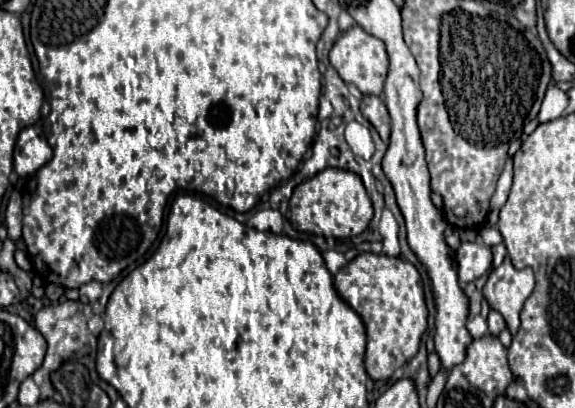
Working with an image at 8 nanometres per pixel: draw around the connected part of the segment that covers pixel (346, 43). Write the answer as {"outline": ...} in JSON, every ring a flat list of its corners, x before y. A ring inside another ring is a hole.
{"outline":[[352,25,352,29,344,31,330,49,330,63,338,71,338,75,346,81,356,85,364,95,380,95,386,81,388,71,388,53,380,39,368,35,360,25]]}

